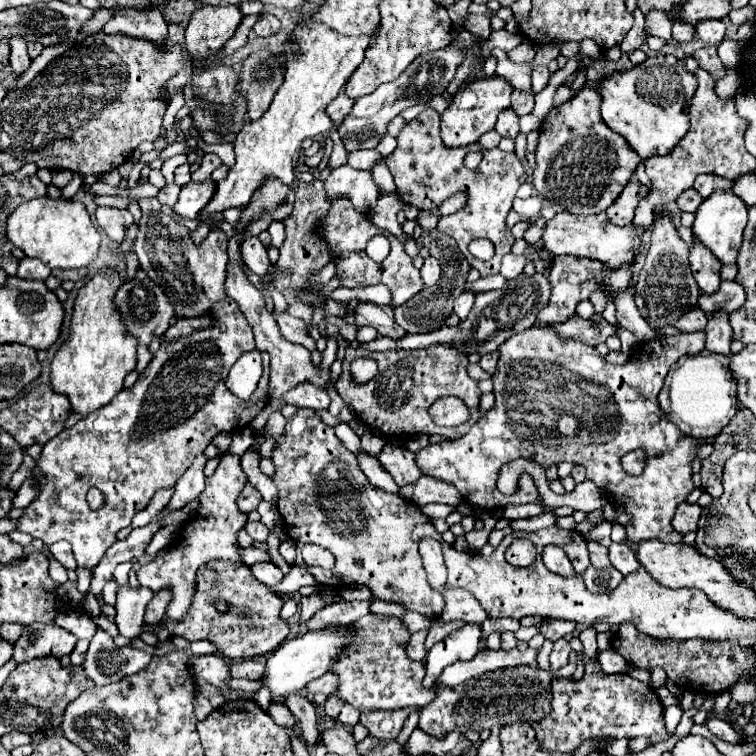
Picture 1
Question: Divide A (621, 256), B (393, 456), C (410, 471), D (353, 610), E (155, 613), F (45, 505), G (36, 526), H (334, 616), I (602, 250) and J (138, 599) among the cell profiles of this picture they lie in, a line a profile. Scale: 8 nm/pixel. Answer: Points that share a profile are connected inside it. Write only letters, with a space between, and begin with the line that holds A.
A I
B C
D H
E
F G
J

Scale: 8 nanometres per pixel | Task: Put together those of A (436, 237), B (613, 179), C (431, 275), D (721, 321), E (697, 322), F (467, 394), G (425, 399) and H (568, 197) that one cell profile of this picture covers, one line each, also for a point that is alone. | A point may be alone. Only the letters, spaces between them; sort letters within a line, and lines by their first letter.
A
B H
C
D
E
F G

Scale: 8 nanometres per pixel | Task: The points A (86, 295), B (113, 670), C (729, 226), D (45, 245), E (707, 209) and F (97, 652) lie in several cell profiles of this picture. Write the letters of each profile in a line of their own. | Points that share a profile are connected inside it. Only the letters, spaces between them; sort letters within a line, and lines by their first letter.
A
B F
C E
D

